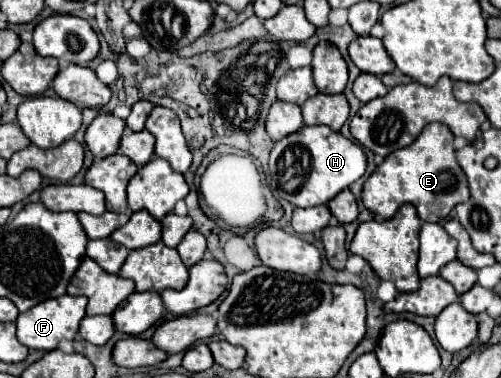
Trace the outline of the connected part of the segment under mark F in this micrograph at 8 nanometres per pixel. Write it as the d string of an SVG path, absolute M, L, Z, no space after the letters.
M69 294L39 302L37 306L19 314L17 340L21 344L25 344L27 348L37 348L37 350L45 350L45 352L55 350L63 338L67 338L67 340L75 338L75 334L79 330L79 322L85 316L85 306L87 306L85 296L69 296Z

